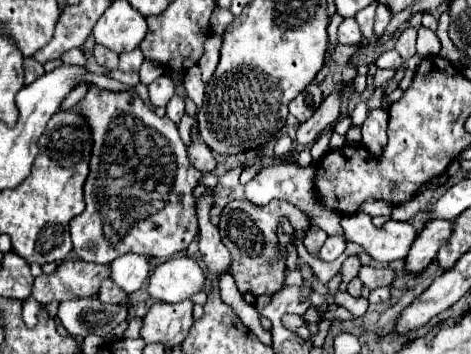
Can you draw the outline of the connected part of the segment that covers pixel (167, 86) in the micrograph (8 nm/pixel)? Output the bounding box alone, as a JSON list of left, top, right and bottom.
[148,76,174,106]

